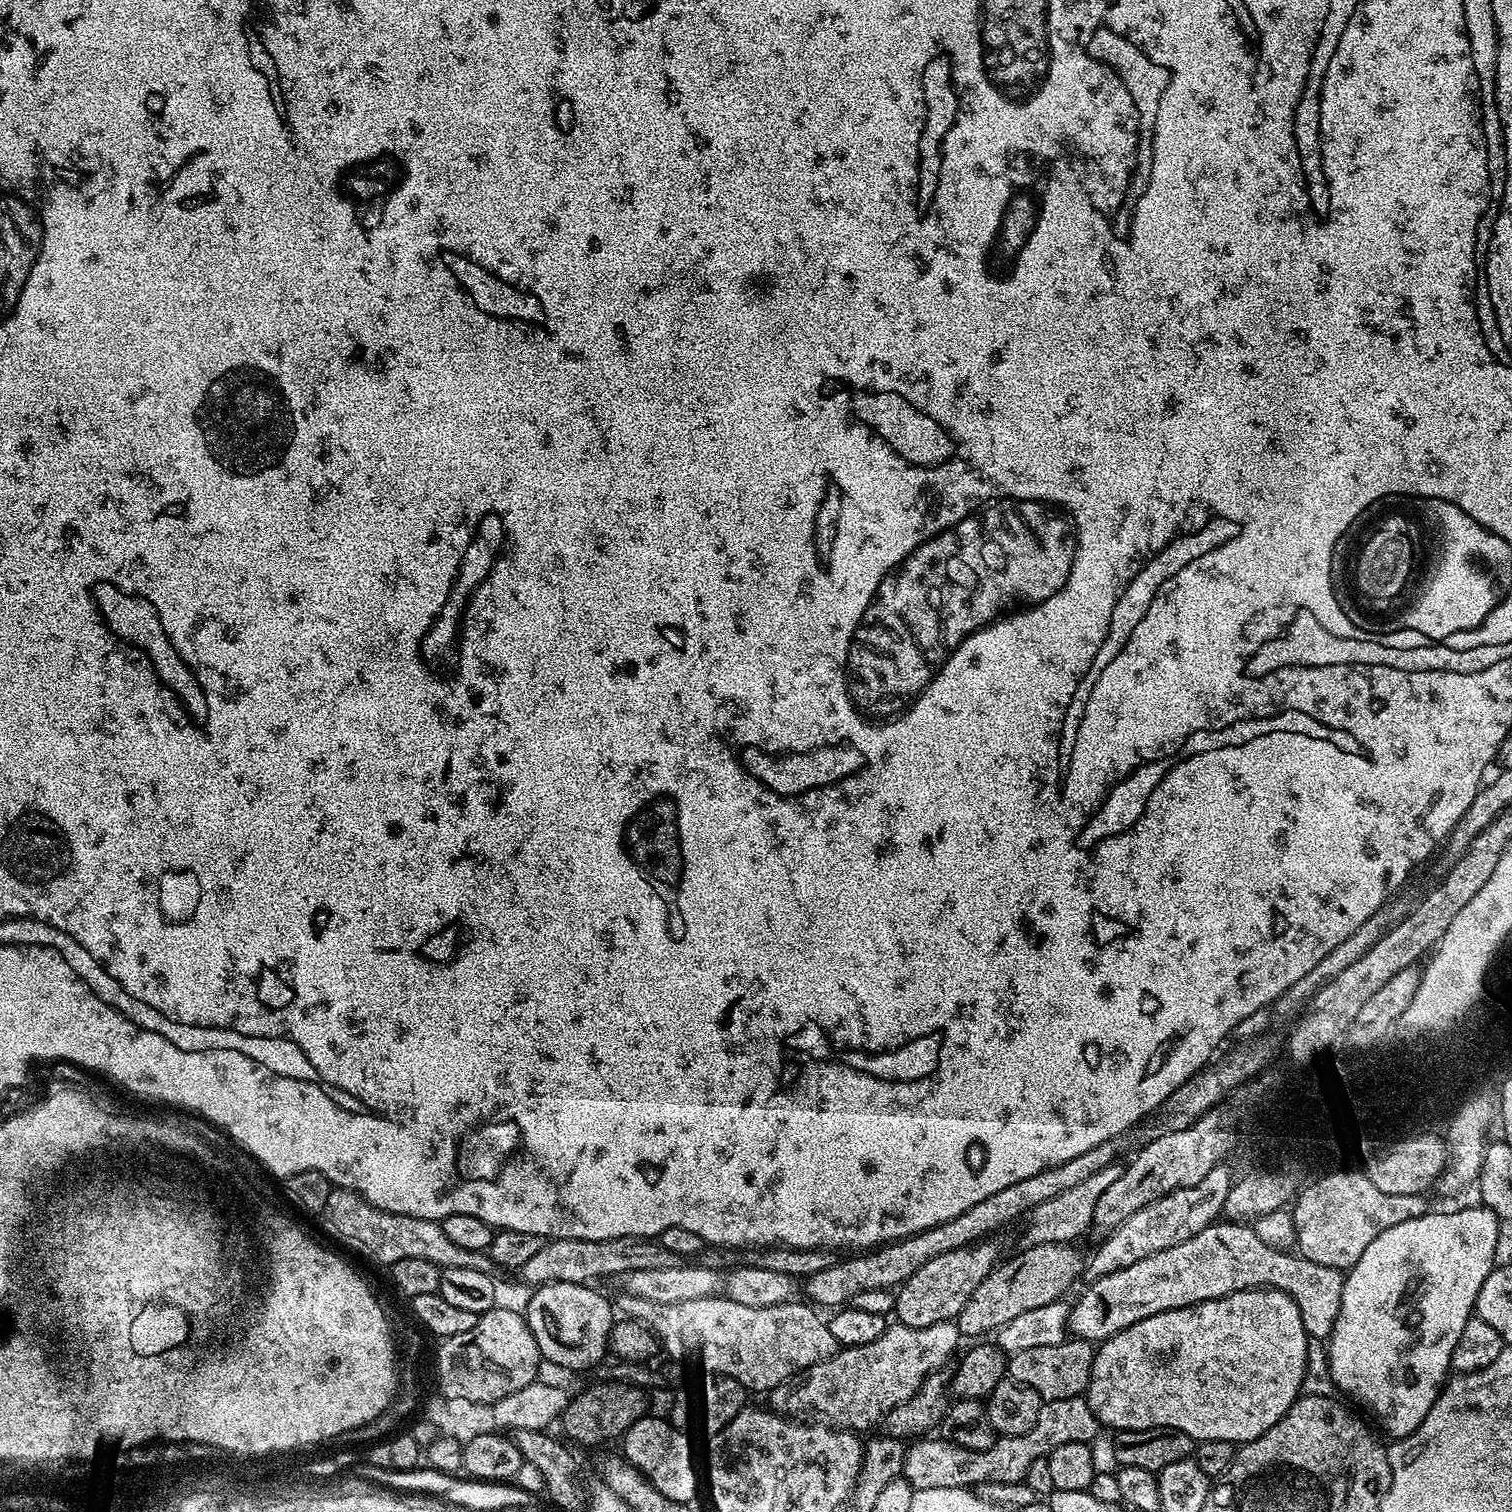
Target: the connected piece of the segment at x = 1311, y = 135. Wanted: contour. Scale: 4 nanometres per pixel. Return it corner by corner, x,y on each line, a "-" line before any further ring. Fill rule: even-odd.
1312,36
1312,44
1310,44
1310,72
1302,90
1302,96
1298,100
1298,110
1296,110
1296,120
1294,120
1294,134
1298,140
1298,148
1300,148
1300,156
1306,168
1306,174
1310,178
1310,190
1312,190
1312,200
1316,204
1318,210
1326,210
1326,202
1330,200
1330,178
1326,174
1324,168
1324,128
1322,128
1322,112
1324,112
1324,92
1326,92
1326,80
1328,80
1328,72
1332,66
1332,60
1338,58
1340,52
1340,44
1342,44
1342,36

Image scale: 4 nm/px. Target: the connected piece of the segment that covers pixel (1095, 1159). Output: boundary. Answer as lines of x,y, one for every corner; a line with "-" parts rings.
1119,1139
1107,1140
1094,1150
1086,1150
1086,1154
1078,1154
1078,1158
1070,1158
1070,1162
1062,1162
1053,1168
1042,1170
1042,1174
1034,1174
1034,1178
1022,1178
1022,1182
1014,1182
1014,1186
1006,1186
1006,1190
998,1190
998,1194
990,1194
978,1206
970,1206
958,1218
950,1218
950,1222
942,1222
930,1230
919,1232
914,1236
908,1236
905,1240
895,1241
889,1245
883,1245
869,1252
854,1254
852,1258
838,1260
830,1267
823,1268
812,1276
807,1277
806,1290
808,1297
819,1307
840,1308
848,1303
857,1294
865,1290
893,1289
904,1283
906,1278
914,1274
915,1270
930,1262
932,1258
940,1254
950,1254
950,1250
966,1248
969,1244
983,1241
991,1232
1004,1228
1020,1216
1023,1217
1029,1210
1037,1208
1042,1202
1048,1202
1050,1198
1058,1198
1065,1190
1071,1190
1080,1185
1085,1178
1098,1174
1106,1166
1117,1163
1116,1155
1120,1152

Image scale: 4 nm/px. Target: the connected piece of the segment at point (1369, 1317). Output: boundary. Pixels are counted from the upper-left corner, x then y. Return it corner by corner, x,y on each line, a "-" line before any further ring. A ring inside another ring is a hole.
1475,1207
1460,1208
1457,1212
1429,1210
1422,1217
1411,1217
1408,1221
1399,1223
1398,1226
1391,1226
1384,1233
1380,1233
1378,1238
1370,1243
1370,1246
1366,1247
1366,1252
1362,1254
1362,1258
1359,1258
1357,1264
1352,1268
1347,1269
1344,1277
1344,1289
1342,1290
1337,1320
1333,1324
1332,1332
1326,1339
1326,1351
1332,1381
1335,1382
1341,1393
1344,1391
1353,1400
1353,1402
1351,1401
1353,1405
1361,1404
1392,1435
1392,1438
1414,1434
1414,1430
1418,1430
1418,1426
1422,1426
1426,1414
1430,1414
1430,1406
1434,1406
1434,1402
1440,1394
1440,1389
1444,1387
1446,1377
1452,1368
1454,1346
1458,1346
1458,1338
1462,1338
1462,1326
1466,1326
1466,1322
1473,1315
1482,1284
1494,1267
1492,1259
1496,1256
1496,1243
1500,1240
1502,1224
1488,1208

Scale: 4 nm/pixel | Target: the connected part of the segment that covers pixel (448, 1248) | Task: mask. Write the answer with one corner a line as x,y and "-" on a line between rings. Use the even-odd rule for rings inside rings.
333,1187
330,1198
326,1198
323,1215
328,1216
332,1232
352,1252
369,1256
384,1266
390,1266
402,1258
426,1258
442,1270
452,1267
469,1267
486,1273
493,1271
492,1259
485,1253
462,1250
462,1246
450,1242
446,1230
439,1222
426,1218
410,1218
393,1212
383,1212
350,1188

